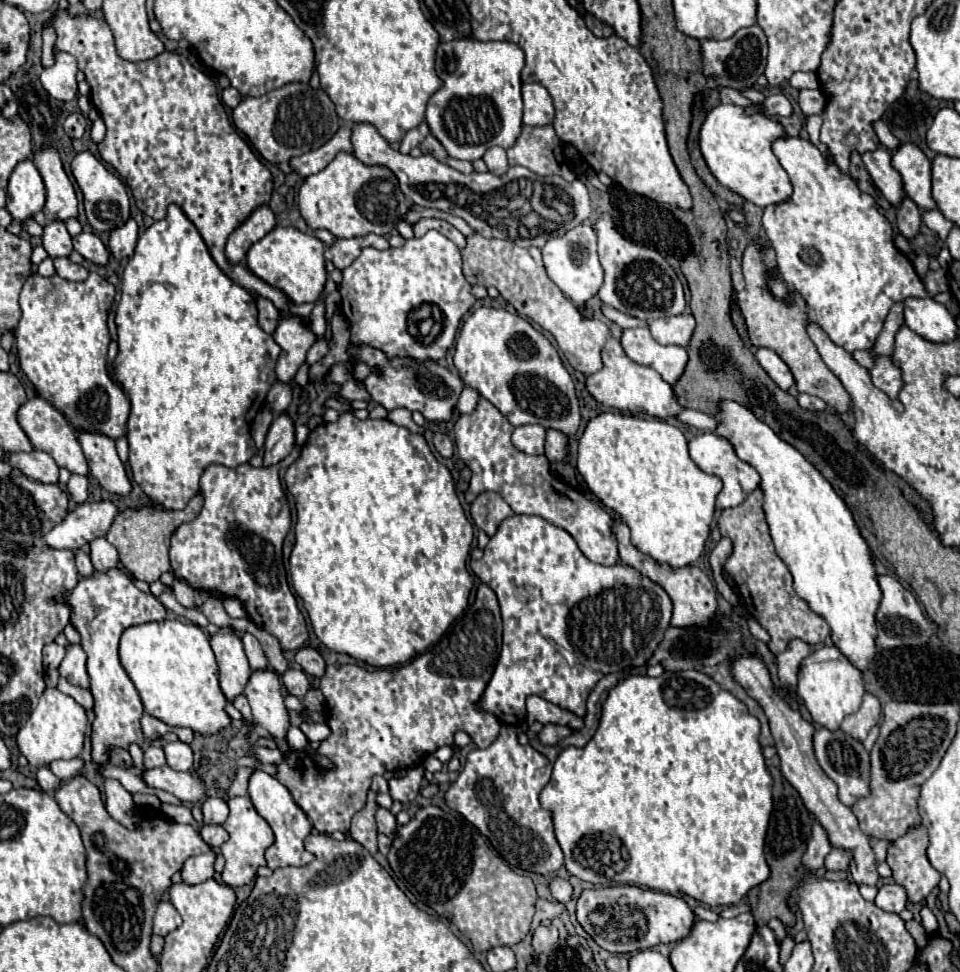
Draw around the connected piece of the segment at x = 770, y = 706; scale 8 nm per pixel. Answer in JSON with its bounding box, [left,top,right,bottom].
[730,656,880,886]

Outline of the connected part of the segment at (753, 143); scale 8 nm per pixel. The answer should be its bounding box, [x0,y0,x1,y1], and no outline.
[700,104,792,208]

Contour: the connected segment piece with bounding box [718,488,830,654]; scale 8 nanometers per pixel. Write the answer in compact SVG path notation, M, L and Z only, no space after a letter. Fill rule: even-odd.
M754 490L740 506L728 508L718 518L718 530L732 540L732 554L728 556L724 570L732 576L748 612L770 634L768 648L772 654L786 650L792 638L802 638L808 644L820 644L830 636L830 626L820 614L810 610L792 586L792 574L786 564L774 552L772 538L762 512L762 490Z

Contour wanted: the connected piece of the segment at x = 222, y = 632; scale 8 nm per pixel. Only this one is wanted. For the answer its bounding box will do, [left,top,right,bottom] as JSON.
[210,626,250,702]

